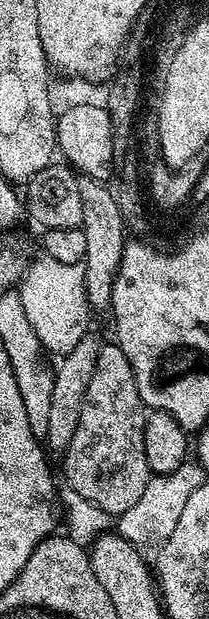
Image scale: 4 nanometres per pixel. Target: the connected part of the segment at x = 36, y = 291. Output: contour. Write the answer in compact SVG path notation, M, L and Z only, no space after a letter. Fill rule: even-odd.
M39 254L31 260L18 289L24 313L36 331L43 350L54 353L56 357L71 352L90 329L88 321L92 316L92 308L87 301L83 267L82 263L65 265Z

